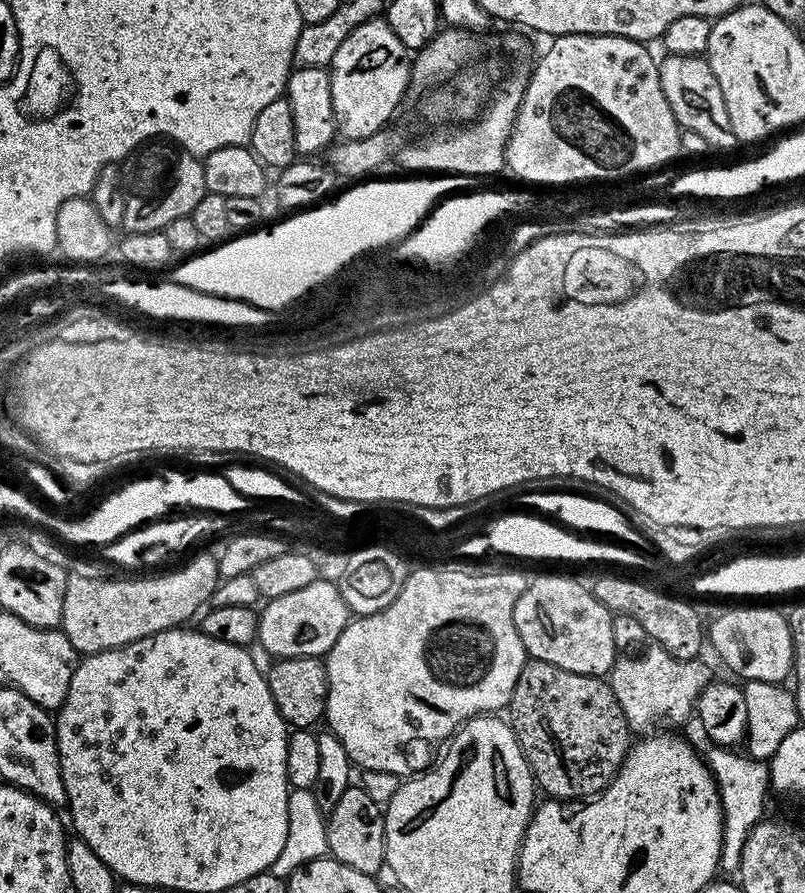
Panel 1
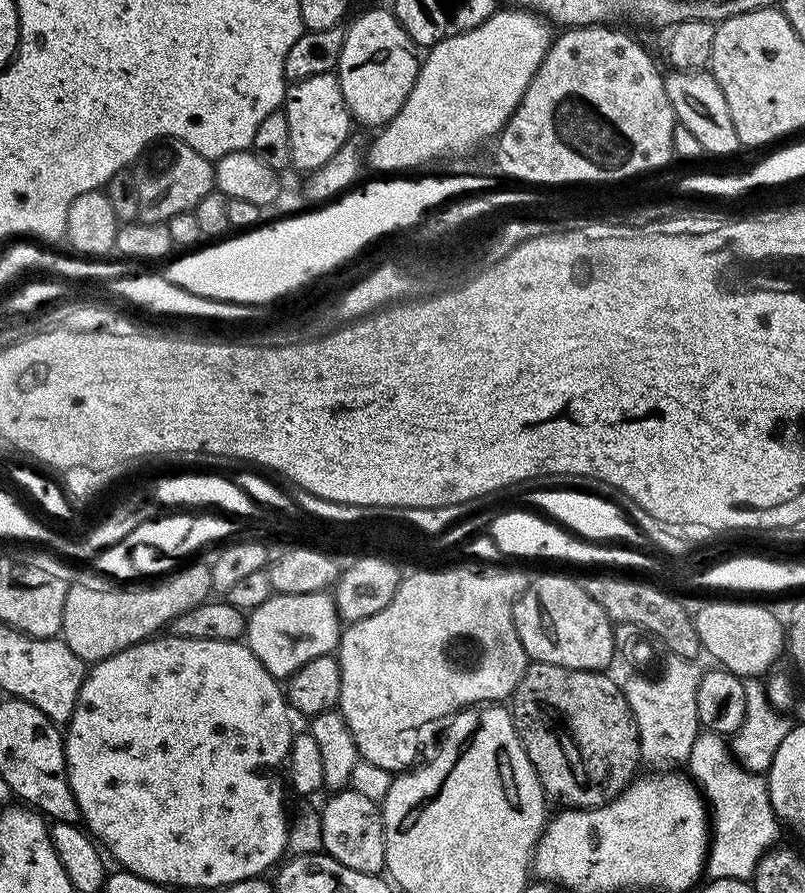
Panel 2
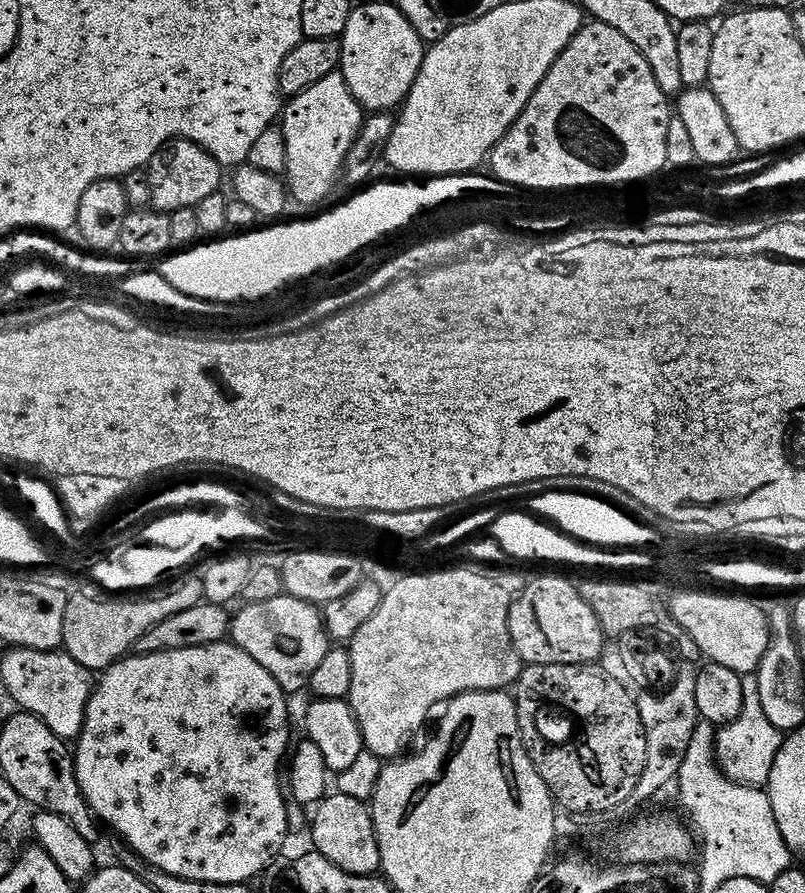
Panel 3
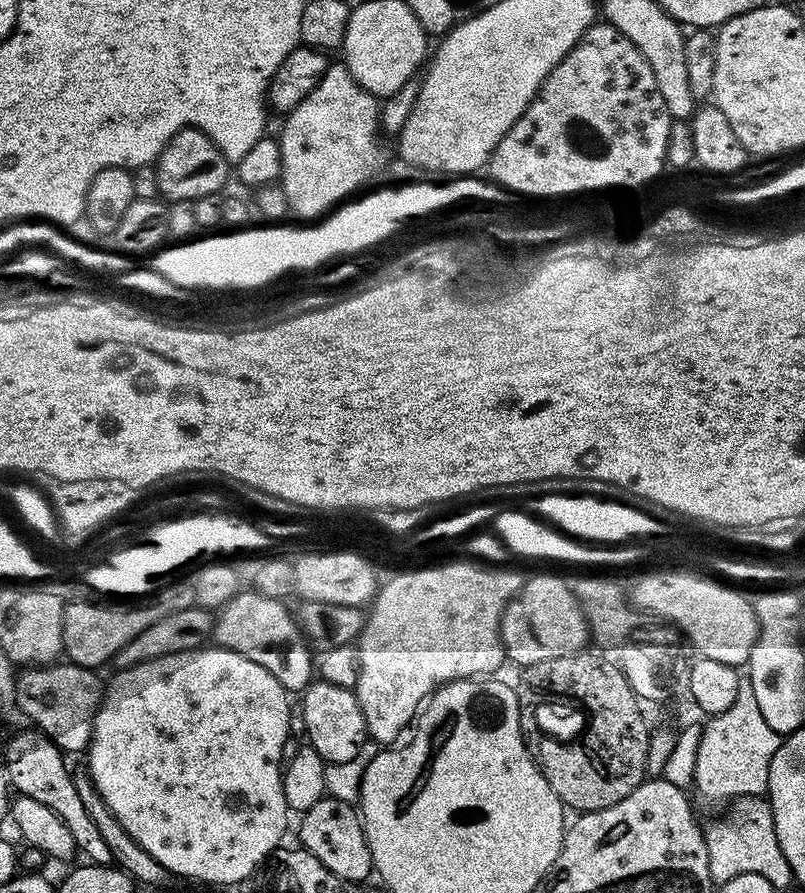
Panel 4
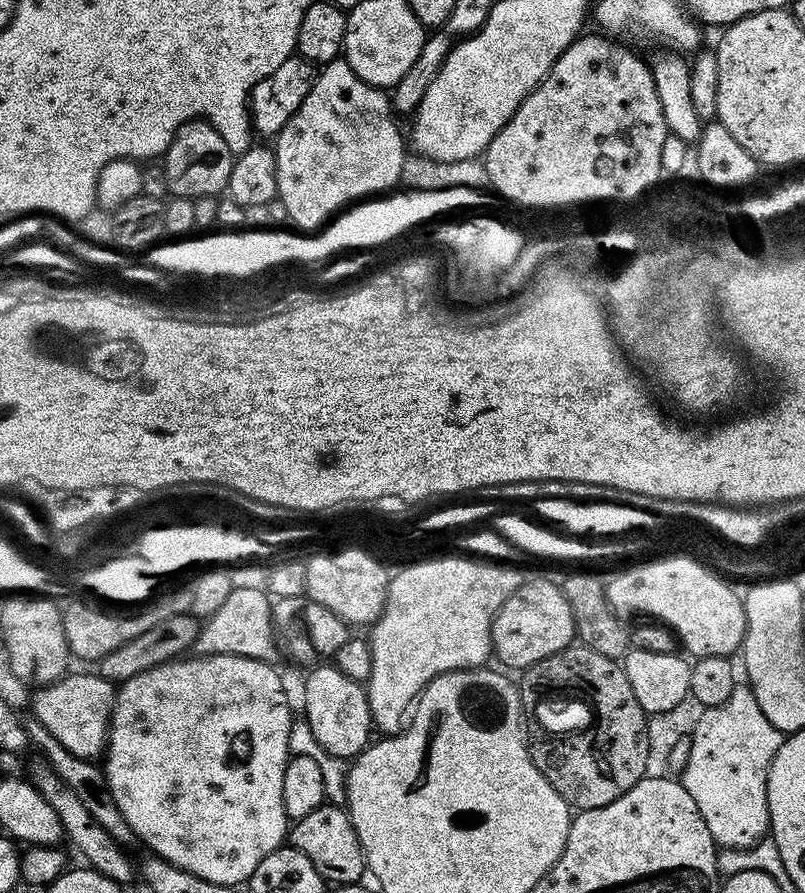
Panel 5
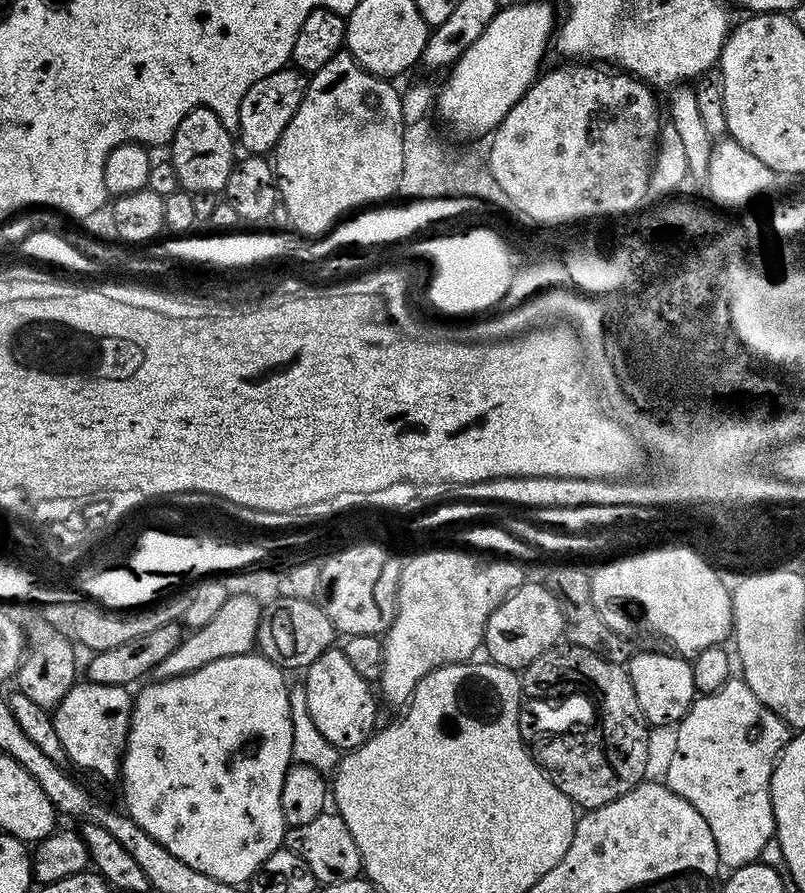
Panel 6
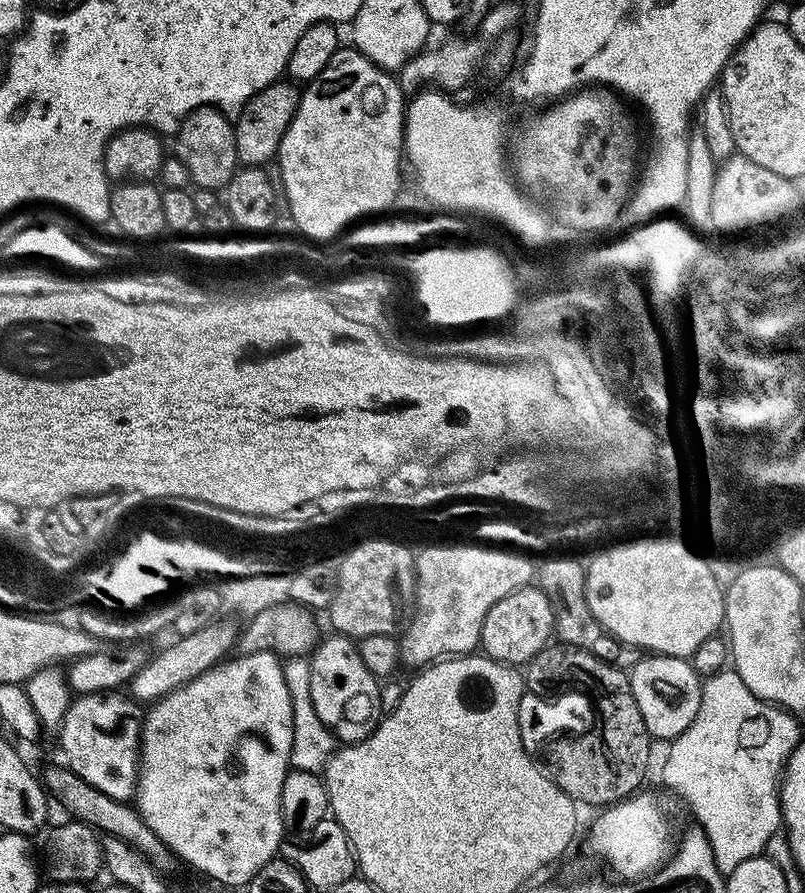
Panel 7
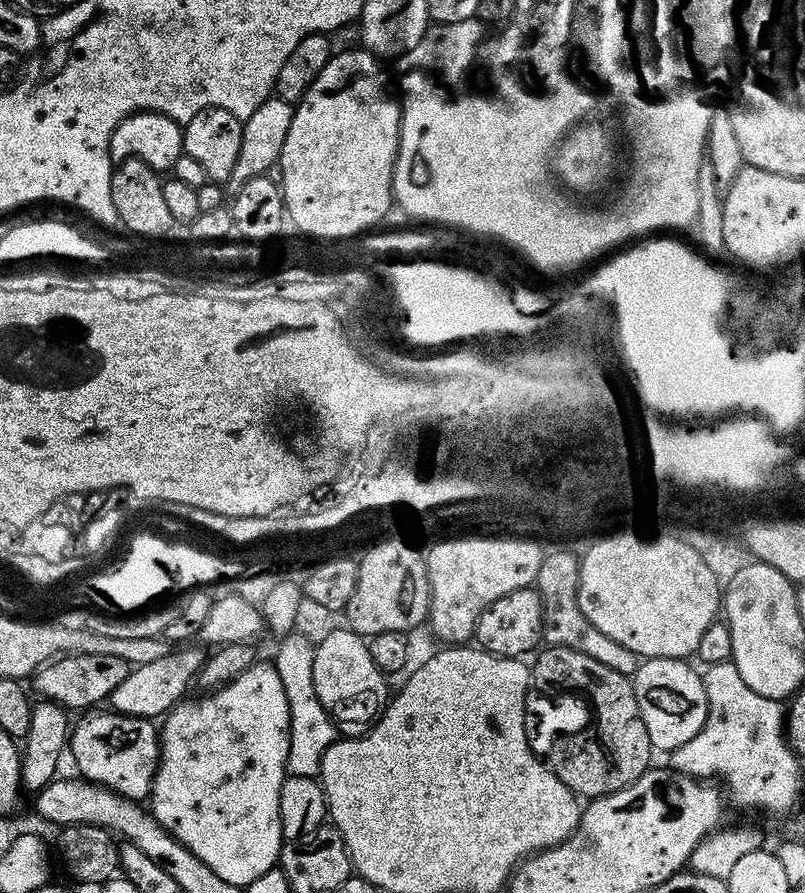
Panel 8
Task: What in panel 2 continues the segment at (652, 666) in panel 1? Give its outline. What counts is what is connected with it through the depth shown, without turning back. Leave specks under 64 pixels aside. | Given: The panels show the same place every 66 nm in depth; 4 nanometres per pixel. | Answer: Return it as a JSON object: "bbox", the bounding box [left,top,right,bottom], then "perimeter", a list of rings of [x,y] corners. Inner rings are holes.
{"bbox":[622,655,704,768],"perimeter":[[[669,655],[667,659],[656,678],[638,676],[622,686],[627,705],[638,726],[641,761],[657,768],[685,765],[702,730],[697,714],[697,692],[704,673],[703,667],[700,668],[697,661],[680,656]]]}

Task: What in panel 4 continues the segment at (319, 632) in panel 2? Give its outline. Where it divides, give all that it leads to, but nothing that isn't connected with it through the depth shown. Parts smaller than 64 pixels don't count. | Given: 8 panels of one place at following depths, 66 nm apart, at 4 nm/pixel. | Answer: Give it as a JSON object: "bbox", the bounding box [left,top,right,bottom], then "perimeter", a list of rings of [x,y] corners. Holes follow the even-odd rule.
{"bbox":[214,590,313,694],"perimeter":[[[255,590],[237,592],[233,600],[219,609],[215,617],[214,640],[219,647],[234,650],[250,658],[250,662],[258,662],[258,666],[270,670],[270,674],[278,678],[285,690],[295,694],[313,683],[313,649],[304,633],[300,631],[293,609],[291,612],[284,603],[283,599],[266,598]]]}

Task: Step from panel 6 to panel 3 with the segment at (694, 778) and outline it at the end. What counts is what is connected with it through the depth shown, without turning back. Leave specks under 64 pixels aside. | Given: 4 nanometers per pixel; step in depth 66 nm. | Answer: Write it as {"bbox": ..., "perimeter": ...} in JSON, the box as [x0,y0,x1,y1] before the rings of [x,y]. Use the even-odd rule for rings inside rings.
{"bbox":[715,674,785,785],"perimeter":[[[754,674],[741,675],[742,710],[728,724],[715,729],[715,759],[721,771],[735,783],[767,785],[774,758],[782,746],[785,733],[762,711],[758,698],[758,678]]]}

